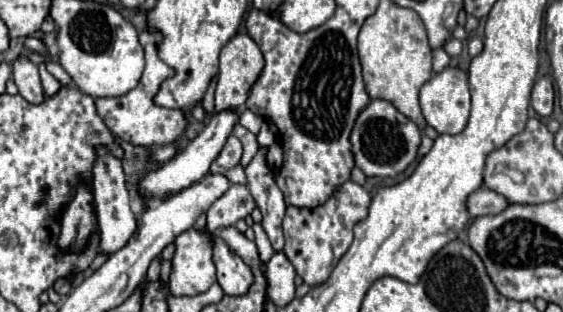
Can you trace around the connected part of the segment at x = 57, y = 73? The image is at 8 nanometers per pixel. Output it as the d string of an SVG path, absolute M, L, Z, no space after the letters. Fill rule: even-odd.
M47 62L47 70L61 82L61 86L71 86L71 78L69 78L69 74L67 74L59 64Z

